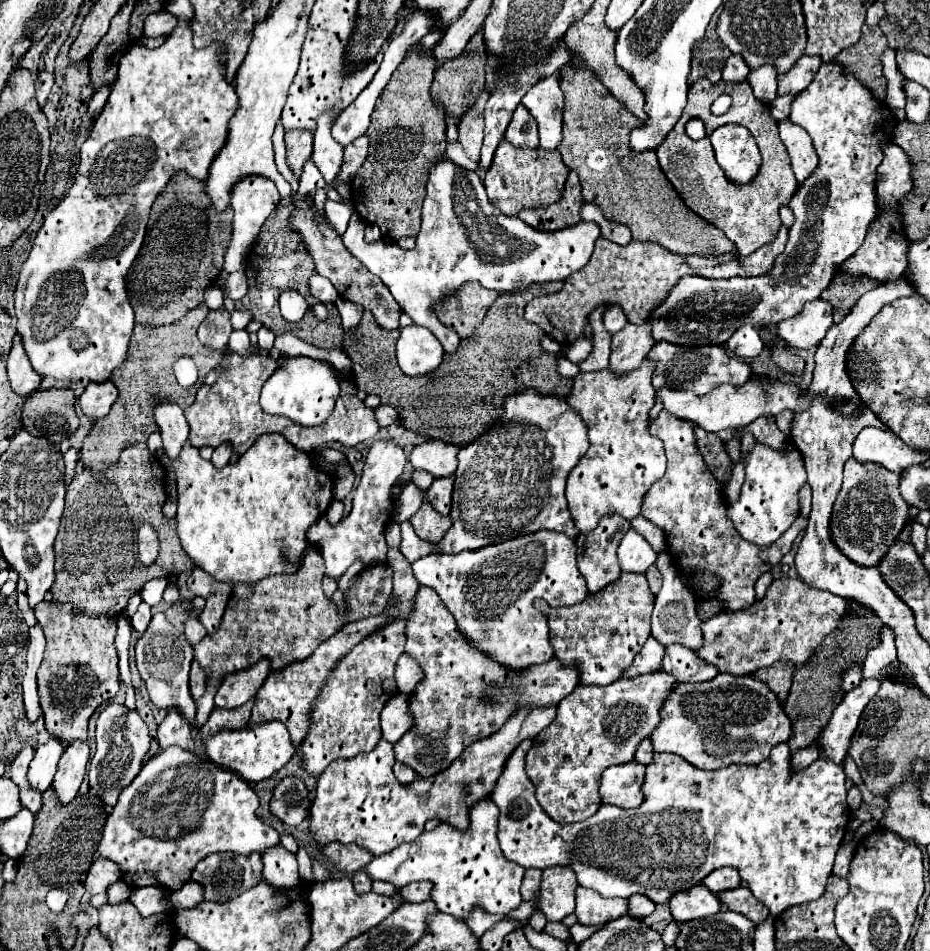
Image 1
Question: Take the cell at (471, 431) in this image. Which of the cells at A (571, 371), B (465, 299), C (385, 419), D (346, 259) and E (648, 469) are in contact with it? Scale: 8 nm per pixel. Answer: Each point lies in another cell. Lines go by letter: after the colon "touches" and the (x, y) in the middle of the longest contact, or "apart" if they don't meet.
A: touches (559, 373)
B: touches (482, 320)
C: touches (394, 407)
D: touches (378, 324)
E: touches (570, 388)

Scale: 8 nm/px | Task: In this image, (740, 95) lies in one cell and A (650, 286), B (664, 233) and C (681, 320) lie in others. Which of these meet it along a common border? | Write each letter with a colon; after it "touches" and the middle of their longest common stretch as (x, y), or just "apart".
A: touches (761, 246)
B: touches (689, 208)
C: touches (792, 196)

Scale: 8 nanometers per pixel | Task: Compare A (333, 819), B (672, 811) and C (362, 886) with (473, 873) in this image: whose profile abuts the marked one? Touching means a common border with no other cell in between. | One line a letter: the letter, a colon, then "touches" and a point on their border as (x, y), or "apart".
A: touches (468, 816)
B: touches (497, 836)
C: touches (368, 874)

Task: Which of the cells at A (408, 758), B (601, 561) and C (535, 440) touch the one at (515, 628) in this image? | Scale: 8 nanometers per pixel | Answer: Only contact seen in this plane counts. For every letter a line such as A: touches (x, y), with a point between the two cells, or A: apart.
A: touches (471, 644)
B: touches (579, 569)
C: touches (501, 541)

